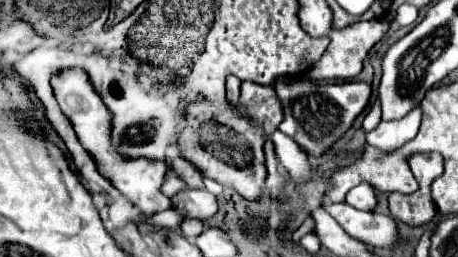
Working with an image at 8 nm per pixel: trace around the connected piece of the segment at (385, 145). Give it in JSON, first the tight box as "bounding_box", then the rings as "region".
{"bounding_box":[366,107,420,151],"region":[[[420,107],[412,109],[406,117],[396,121],[380,121],[372,133],[366,135],[366,143],[382,151],[396,151],[404,143],[412,141],[420,127]]]}

